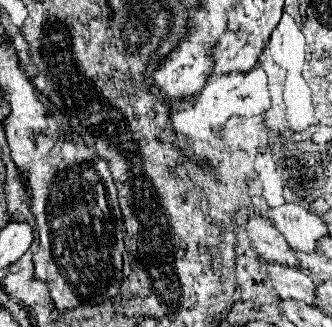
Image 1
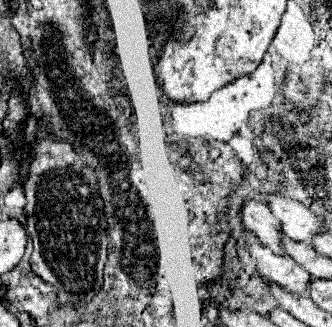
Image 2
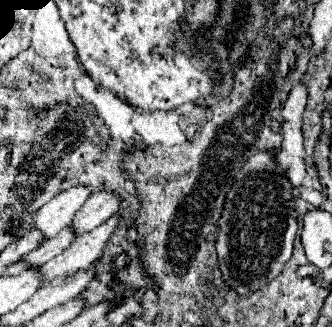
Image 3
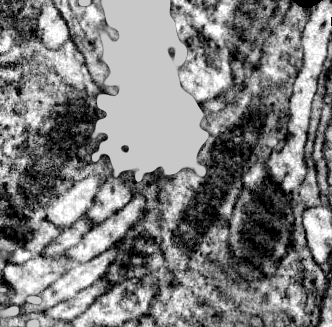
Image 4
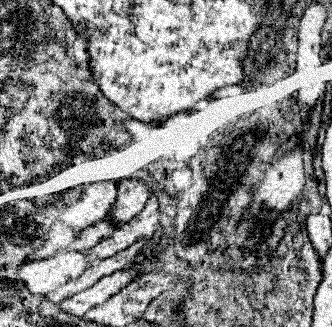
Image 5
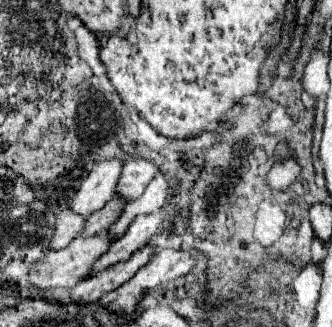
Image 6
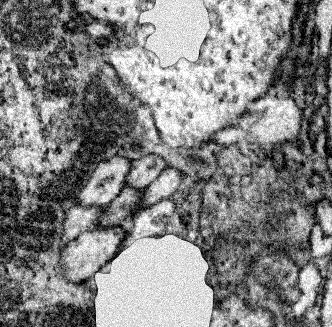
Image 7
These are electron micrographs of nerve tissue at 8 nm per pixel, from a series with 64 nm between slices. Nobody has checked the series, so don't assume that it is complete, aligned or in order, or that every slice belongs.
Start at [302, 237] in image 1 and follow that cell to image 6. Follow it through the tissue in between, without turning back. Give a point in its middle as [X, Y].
[99, 186]

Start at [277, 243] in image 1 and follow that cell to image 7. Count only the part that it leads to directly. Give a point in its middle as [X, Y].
[147, 169]

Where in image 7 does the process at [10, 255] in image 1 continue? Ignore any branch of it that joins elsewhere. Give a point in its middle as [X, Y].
[326, 215]

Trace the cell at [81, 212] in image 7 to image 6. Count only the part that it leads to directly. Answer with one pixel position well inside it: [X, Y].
[68, 226]

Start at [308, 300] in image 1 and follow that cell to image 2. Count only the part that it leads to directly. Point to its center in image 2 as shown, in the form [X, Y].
[281, 269]

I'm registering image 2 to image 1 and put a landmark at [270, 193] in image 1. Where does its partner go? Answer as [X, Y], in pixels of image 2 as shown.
[283, 192]

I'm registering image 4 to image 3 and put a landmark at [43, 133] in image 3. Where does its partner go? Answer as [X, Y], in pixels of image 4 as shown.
[42, 132]

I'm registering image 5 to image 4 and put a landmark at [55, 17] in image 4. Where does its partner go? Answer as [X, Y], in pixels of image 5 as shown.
[51, 11]

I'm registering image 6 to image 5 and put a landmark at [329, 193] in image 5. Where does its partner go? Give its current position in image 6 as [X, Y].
[327, 184]

